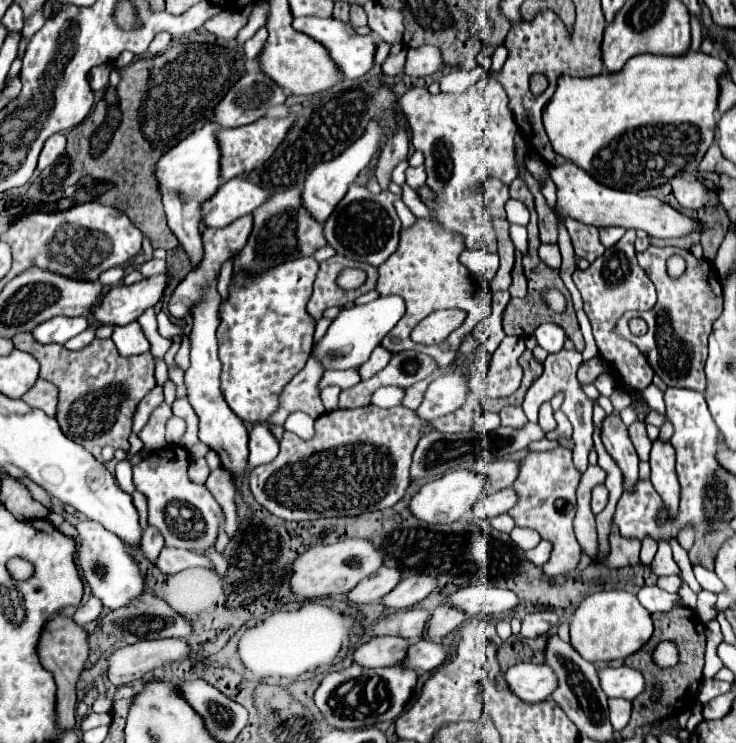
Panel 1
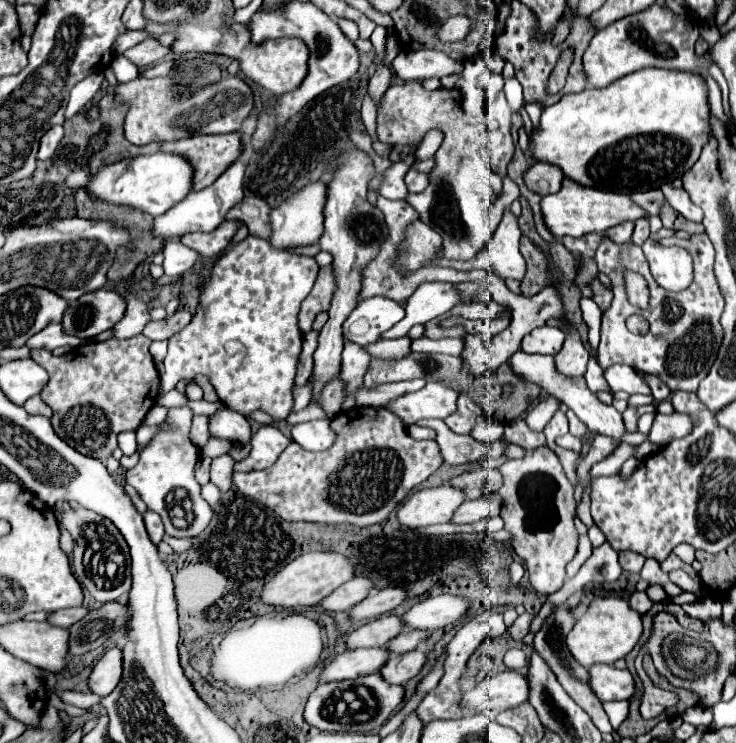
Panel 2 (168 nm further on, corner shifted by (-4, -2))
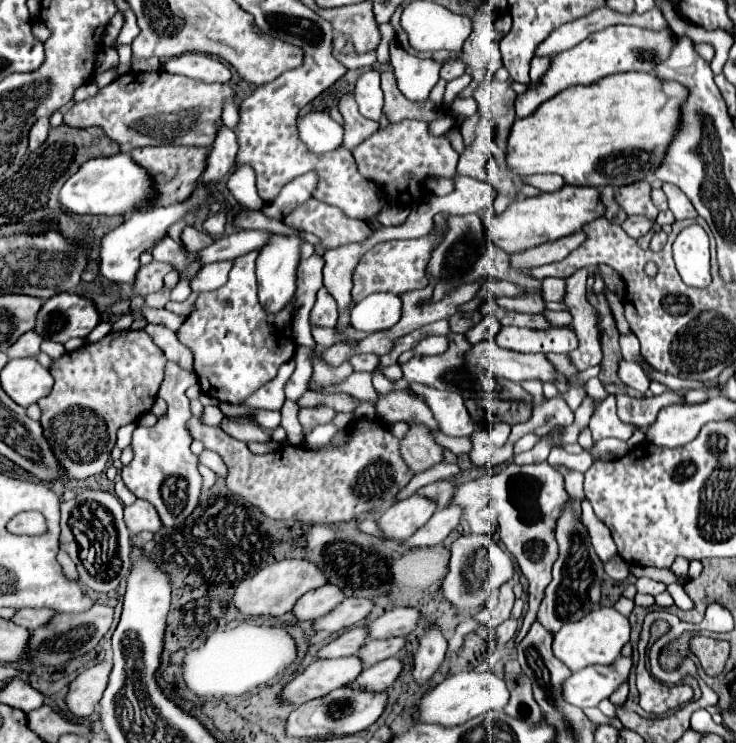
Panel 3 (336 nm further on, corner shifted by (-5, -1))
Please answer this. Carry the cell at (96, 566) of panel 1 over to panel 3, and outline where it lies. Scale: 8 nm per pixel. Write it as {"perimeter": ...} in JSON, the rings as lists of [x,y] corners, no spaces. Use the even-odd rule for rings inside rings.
{"perimeter":[[[82,489],[68,501],[62,501],[60,549],[76,563],[80,583],[98,593],[110,593],[130,571],[130,531],[122,519],[124,505],[108,491]]]}

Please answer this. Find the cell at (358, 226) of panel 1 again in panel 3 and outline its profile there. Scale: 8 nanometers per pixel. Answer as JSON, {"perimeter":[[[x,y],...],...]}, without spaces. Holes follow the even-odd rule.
{"perimeter":[[[354,93],[342,95],[338,105],[340,105],[340,113],[344,117],[344,129],[346,129],[342,145],[346,149],[354,151],[354,147],[358,143],[362,143],[362,139],[370,137],[378,129],[378,121],[372,121],[372,119],[366,119],[364,115],[360,115]]]}

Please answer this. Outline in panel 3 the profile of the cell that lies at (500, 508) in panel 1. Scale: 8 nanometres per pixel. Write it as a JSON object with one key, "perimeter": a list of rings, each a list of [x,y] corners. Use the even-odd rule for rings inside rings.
{"perimeter":[[[444,507],[438,509],[426,525],[422,525],[412,537],[408,537],[406,541],[402,541],[402,545],[406,545],[408,549],[412,547],[432,547],[442,543],[448,533],[452,533],[458,523],[462,519],[462,507]]]}

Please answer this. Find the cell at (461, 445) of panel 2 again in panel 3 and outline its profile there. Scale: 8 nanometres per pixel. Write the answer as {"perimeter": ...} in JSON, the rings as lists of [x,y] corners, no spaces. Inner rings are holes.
{"perimeter":[[[410,389],[392,391],[392,393],[378,393],[378,401],[380,403],[376,407],[376,417],[382,419],[384,423],[388,421],[388,417],[390,417],[390,425],[396,421],[416,419],[416,421],[428,423],[428,427],[438,429],[428,405],[414,391],[410,393]]]}

